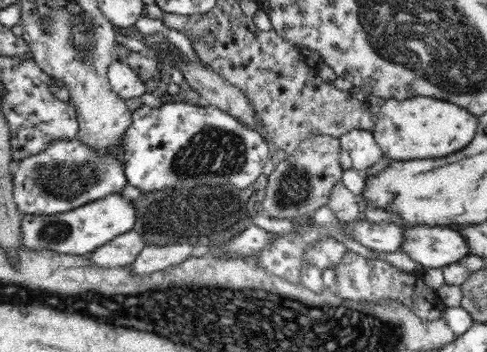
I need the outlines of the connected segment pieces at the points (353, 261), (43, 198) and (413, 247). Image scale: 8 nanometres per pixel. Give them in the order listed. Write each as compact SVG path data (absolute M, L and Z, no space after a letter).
M347 251L346 256L333 268L336 273L333 290L344 299L356 302L377 302L378 304L384 300L395 300L401 302L422 320L430 322L442 315L444 306L438 299L437 291L424 284L422 270L405 272L385 260L366 259L352 251Z
M76 137L66 140L52 140L44 152L28 156L18 161L18 168L13 176L13 199L20 212L29 215L55 215L71 211L83 204L103 199L105 196L120 194L128 181L123 167L122 140L118 144L106 148L104 152L92 150L87 144L80 142Z
M404 227L401 251L425 269L447 267L470 255L467 240L452 227Z

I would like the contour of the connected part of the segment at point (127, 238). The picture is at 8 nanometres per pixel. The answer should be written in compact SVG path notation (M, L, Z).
M129 230L88 255L90 262L98 268L121 267L132 264L144 247L142 237Z

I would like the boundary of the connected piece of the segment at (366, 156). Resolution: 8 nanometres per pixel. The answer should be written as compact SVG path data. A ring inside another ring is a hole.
M352 129L339 137L340 146L348 152L353 162L353 168L363 173L369 166L375 165L383 152L378 146L372 132L362 129Z

